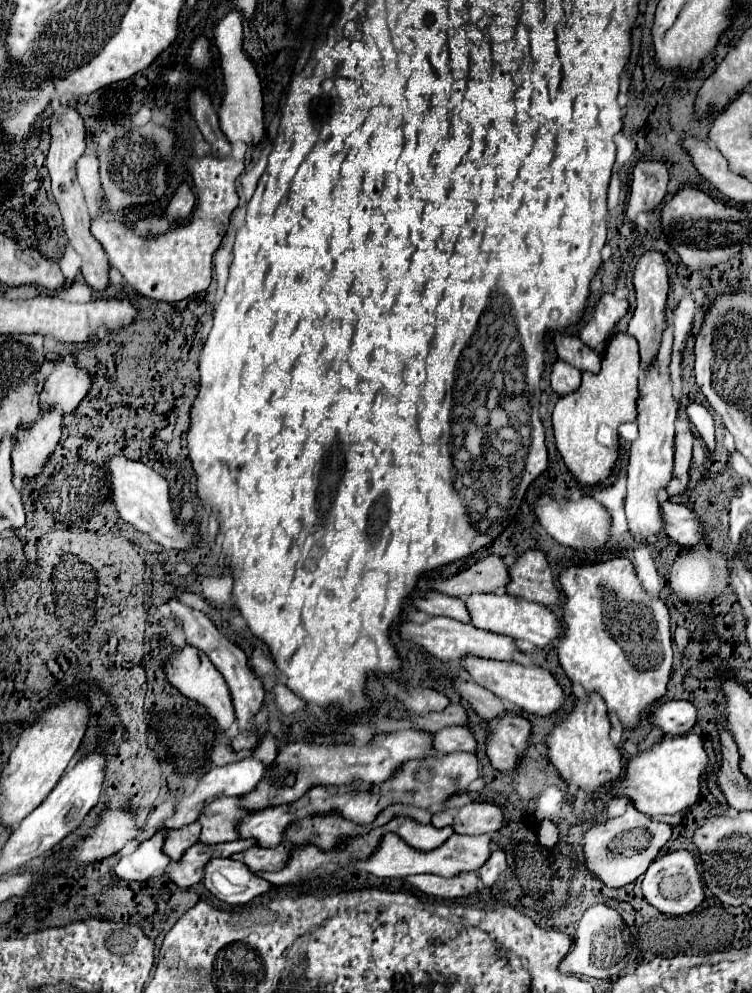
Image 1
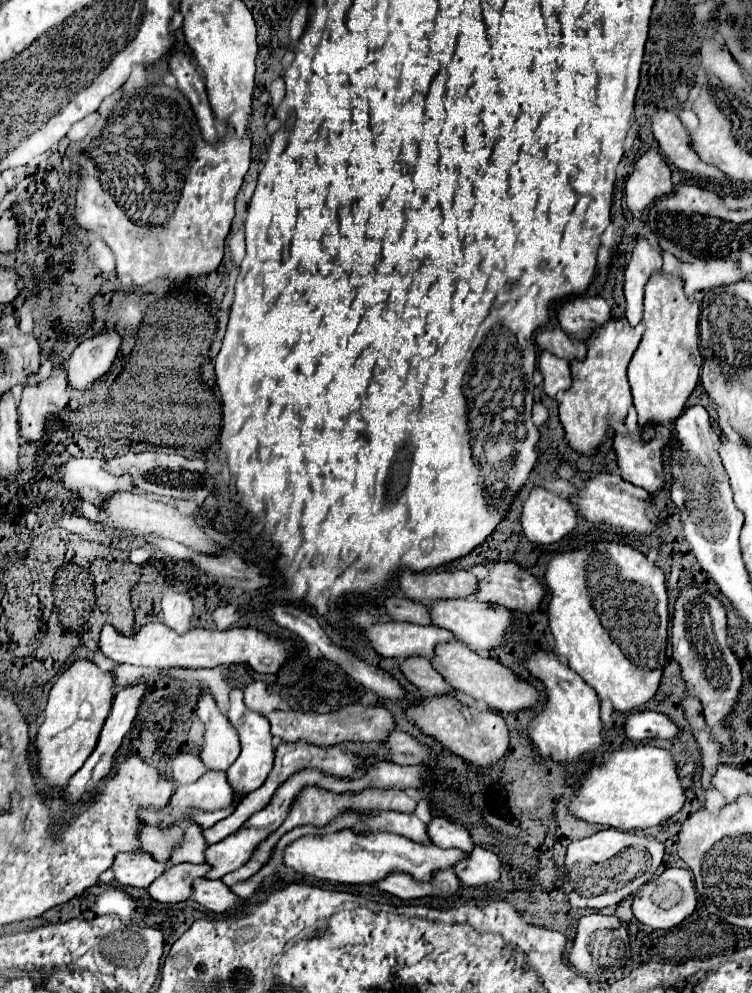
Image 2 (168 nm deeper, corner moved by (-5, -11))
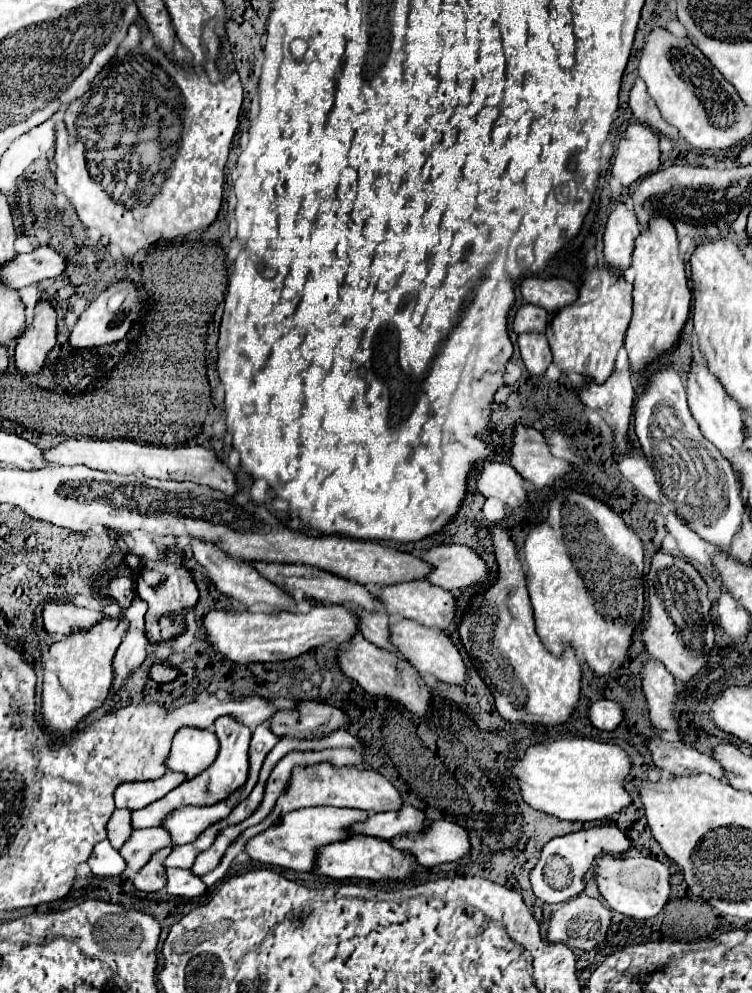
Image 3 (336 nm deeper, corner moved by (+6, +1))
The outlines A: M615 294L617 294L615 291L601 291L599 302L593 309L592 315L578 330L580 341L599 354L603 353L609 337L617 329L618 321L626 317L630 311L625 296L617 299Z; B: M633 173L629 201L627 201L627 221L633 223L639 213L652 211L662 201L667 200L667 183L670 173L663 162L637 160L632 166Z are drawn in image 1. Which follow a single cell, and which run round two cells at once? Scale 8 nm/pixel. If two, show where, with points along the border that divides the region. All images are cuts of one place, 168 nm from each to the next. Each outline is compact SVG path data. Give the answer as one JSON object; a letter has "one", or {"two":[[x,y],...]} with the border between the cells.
{"A":"one","B":"one"}

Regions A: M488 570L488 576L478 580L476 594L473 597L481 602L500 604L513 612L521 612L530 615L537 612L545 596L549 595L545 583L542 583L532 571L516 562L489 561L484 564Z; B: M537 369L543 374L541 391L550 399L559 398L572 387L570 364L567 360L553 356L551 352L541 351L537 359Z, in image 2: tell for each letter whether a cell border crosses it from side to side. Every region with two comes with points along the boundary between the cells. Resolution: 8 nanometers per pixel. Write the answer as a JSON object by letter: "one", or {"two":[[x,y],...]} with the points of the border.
{"A":"one","B":"one"}

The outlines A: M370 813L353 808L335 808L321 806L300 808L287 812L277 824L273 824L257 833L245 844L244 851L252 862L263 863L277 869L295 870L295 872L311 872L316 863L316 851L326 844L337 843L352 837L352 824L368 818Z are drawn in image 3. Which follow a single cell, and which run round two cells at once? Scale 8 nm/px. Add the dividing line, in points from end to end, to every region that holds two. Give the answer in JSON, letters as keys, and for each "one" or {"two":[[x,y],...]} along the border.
{"A":"one"}

